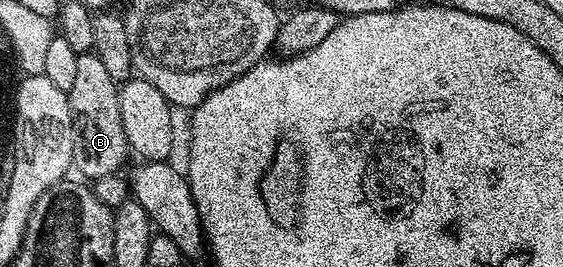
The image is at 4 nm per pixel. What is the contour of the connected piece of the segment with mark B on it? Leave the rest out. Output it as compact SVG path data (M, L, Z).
M91 51L80 53L76 59L76 80L68 94L70 98L70 109L74 112L74 163L73 168L79 169L86 179L112 175L121 170L121 165L128 158L128 146L124 135L124 123L120 123L120 99L118 98L119 82L108 75L104 63Z

